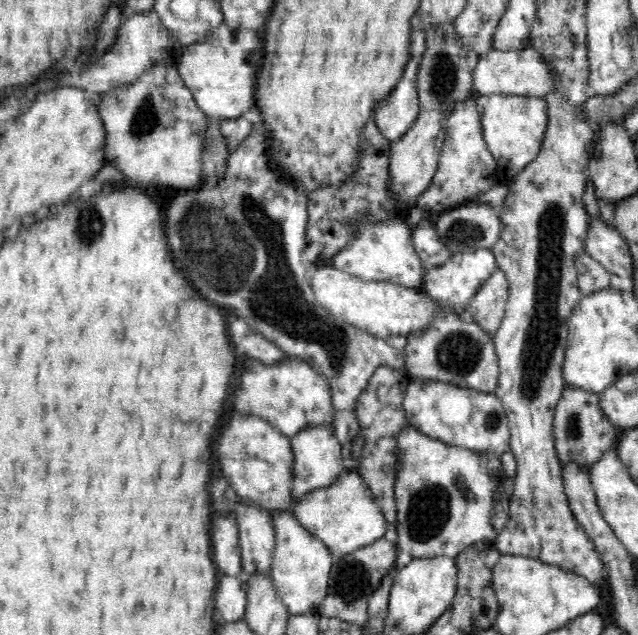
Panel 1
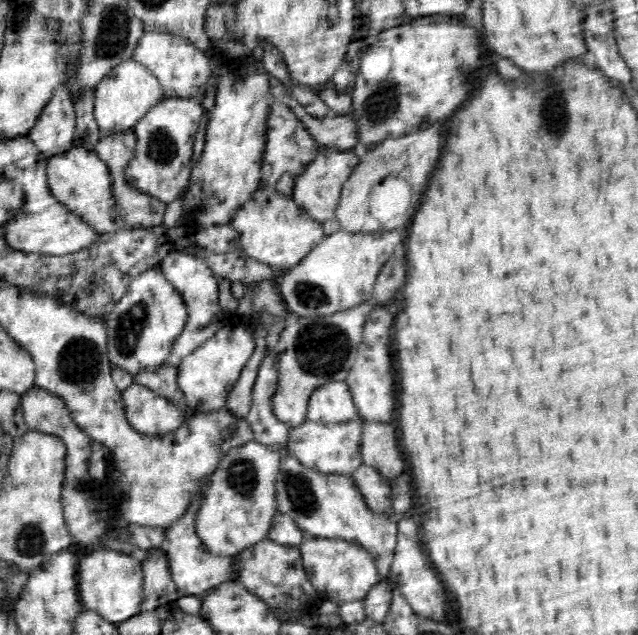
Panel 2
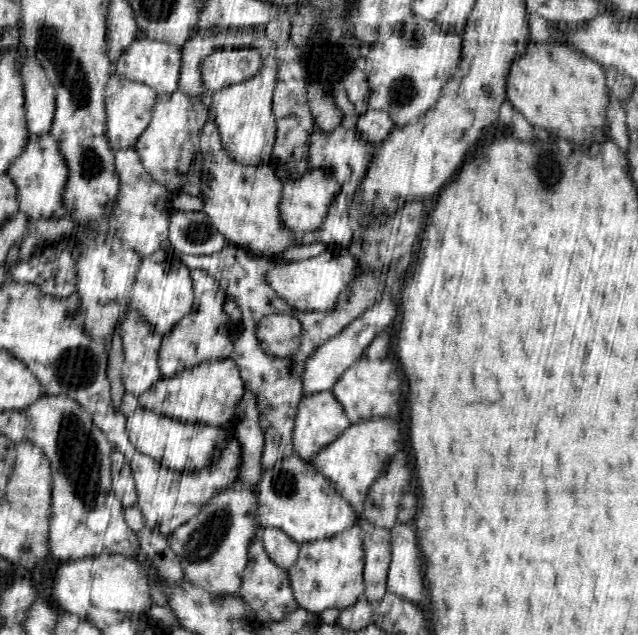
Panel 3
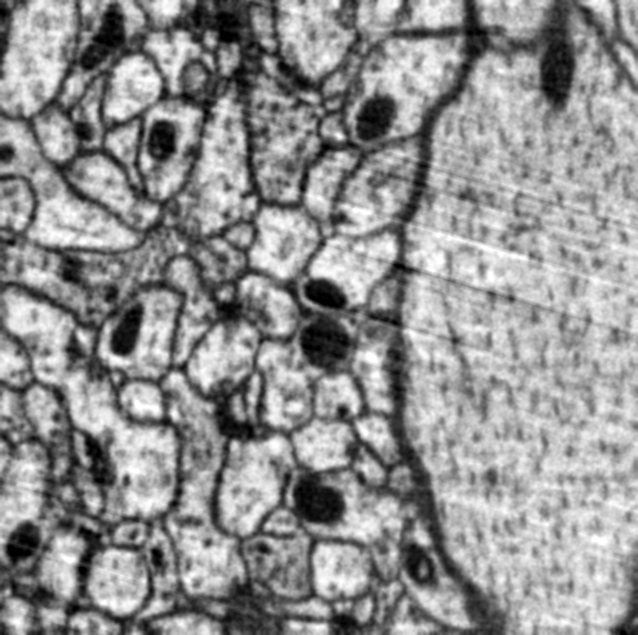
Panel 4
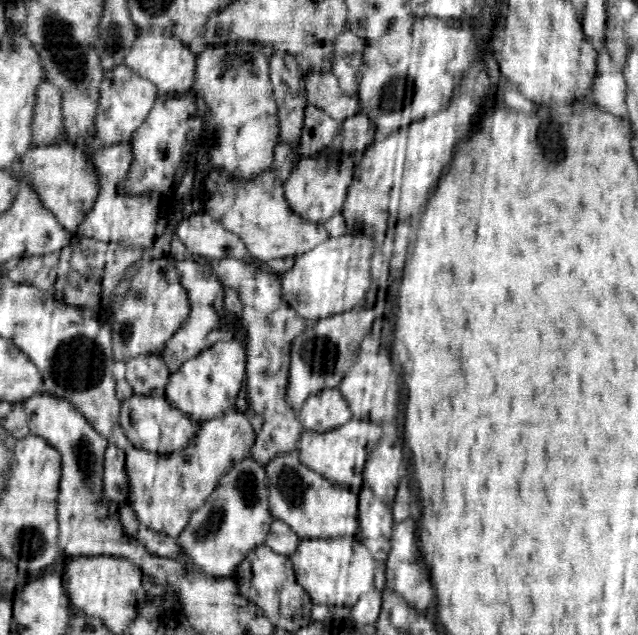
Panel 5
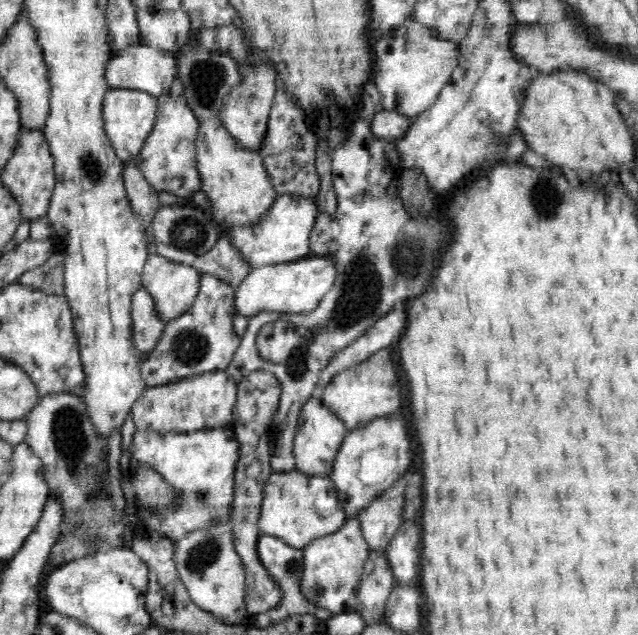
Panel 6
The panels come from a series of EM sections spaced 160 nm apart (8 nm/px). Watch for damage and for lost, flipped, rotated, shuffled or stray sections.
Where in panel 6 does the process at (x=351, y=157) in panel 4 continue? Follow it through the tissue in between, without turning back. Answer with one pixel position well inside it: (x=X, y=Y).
(x=283, y=236)

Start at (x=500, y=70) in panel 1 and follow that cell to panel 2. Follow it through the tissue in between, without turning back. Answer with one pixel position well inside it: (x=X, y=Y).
(x=184, y=71)

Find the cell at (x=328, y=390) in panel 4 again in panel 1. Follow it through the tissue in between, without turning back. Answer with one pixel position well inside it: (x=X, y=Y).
(x=317, y=462)

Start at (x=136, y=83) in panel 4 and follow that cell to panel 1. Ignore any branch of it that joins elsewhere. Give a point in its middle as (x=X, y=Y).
(x=512, y=126)

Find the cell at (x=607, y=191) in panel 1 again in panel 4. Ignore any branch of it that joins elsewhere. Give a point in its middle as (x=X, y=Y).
(x=101, y=179)

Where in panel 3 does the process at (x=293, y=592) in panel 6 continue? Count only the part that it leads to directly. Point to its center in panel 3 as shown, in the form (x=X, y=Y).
(x=282, y=550)

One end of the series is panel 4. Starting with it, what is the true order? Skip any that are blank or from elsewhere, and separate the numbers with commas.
4, 2, 5, 3, 6, 1

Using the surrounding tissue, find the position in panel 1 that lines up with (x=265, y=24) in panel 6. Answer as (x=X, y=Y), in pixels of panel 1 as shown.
(x=372, y=24)

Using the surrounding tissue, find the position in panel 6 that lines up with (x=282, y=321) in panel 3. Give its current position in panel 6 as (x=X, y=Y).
(x=282, y=321)

